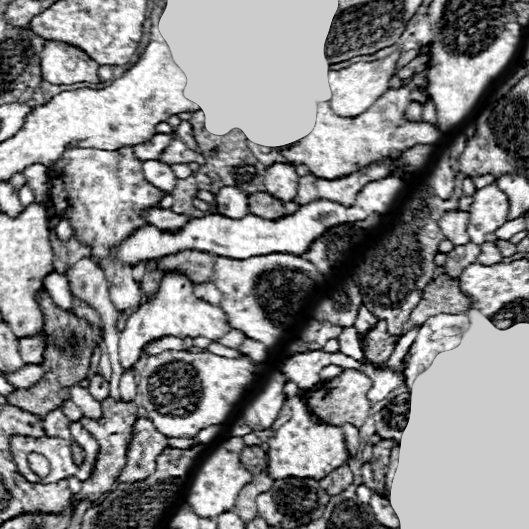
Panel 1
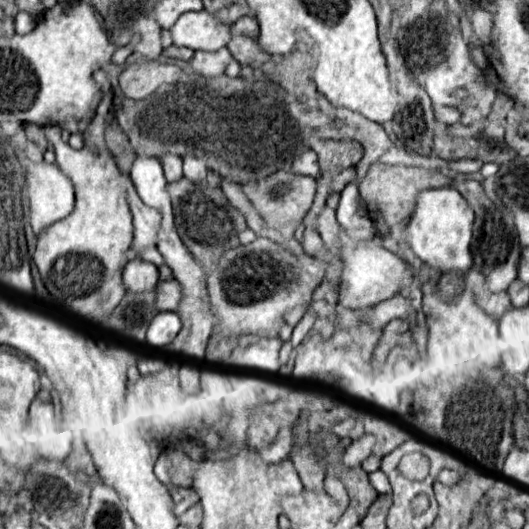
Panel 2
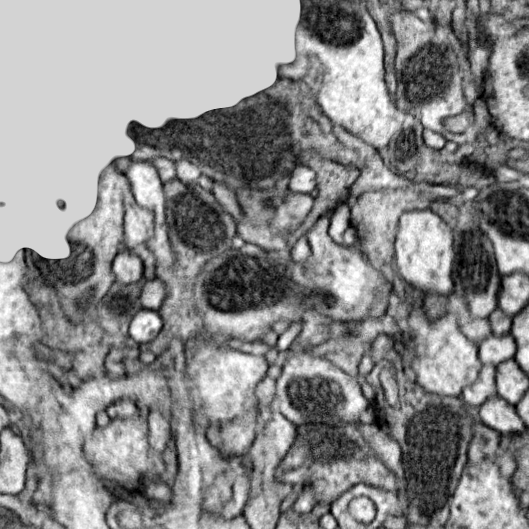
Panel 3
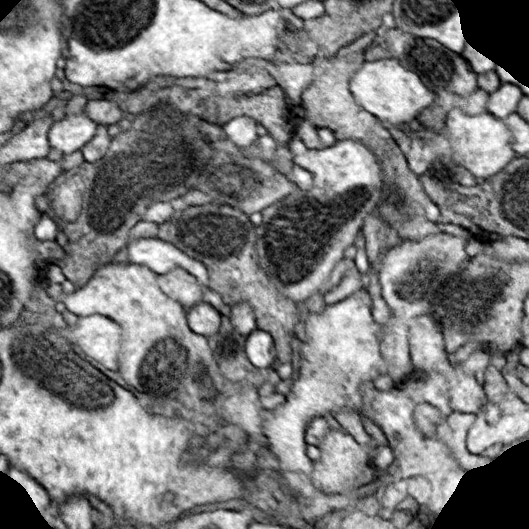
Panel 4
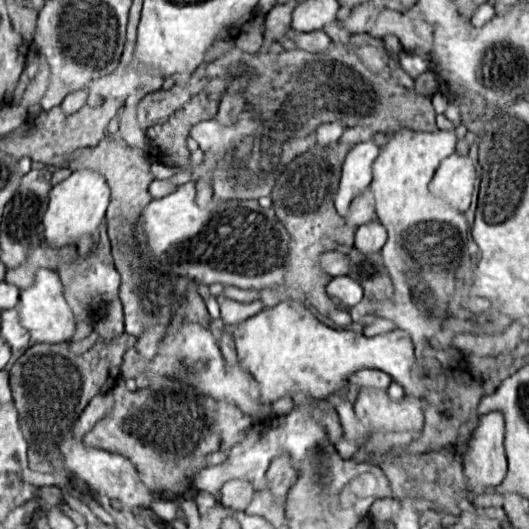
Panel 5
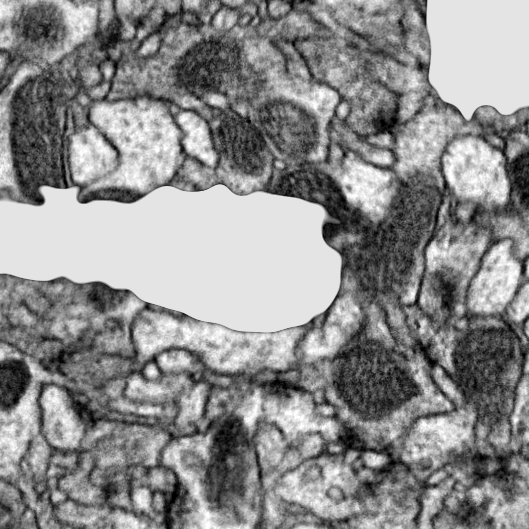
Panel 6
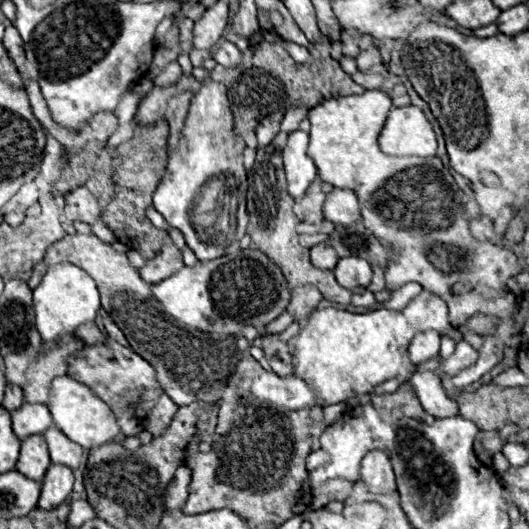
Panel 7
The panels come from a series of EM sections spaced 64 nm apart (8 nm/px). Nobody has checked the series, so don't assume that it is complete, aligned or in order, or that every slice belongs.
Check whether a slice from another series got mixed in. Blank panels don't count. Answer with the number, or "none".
none

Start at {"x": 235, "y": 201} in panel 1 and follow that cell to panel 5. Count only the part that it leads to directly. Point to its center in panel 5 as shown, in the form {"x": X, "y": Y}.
{"x": 344, "y": 292}

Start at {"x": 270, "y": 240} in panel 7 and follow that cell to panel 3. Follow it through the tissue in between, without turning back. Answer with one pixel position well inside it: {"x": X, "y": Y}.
{"x": 195, "y": 220}

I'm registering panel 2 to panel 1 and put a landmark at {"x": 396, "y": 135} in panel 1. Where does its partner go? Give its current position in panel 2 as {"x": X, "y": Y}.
{"x": 93, "y": 158}

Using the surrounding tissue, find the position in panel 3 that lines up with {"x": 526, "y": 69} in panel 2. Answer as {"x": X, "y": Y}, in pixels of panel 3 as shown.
{"x": 515, "y": 103}

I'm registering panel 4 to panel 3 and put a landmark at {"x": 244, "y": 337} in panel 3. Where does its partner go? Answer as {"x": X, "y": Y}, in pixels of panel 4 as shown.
{"x": 331, "y": 286}

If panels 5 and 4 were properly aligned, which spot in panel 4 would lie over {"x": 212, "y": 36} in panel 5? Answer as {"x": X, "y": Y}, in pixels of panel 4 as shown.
{"x": 149, "y": 70}

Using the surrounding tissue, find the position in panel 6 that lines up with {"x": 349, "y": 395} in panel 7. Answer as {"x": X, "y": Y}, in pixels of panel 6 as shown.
{"x": 269, "y": 370}

